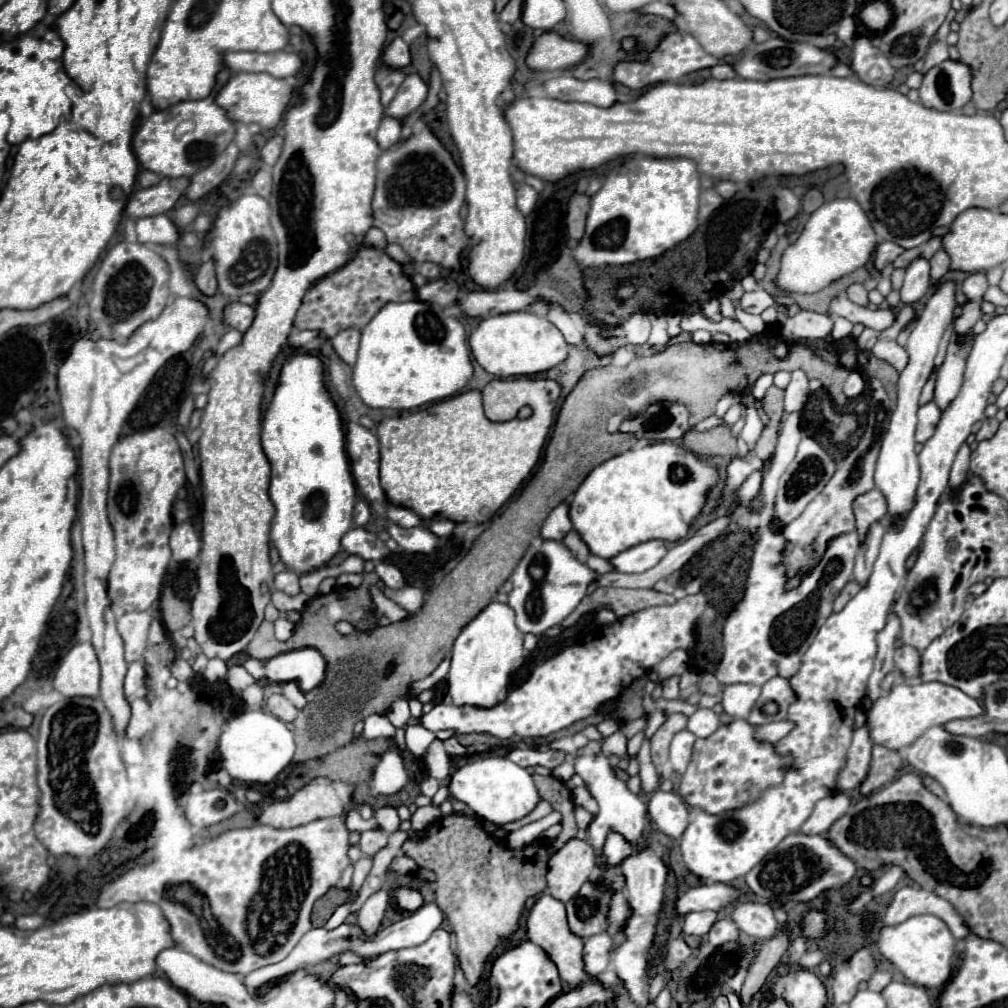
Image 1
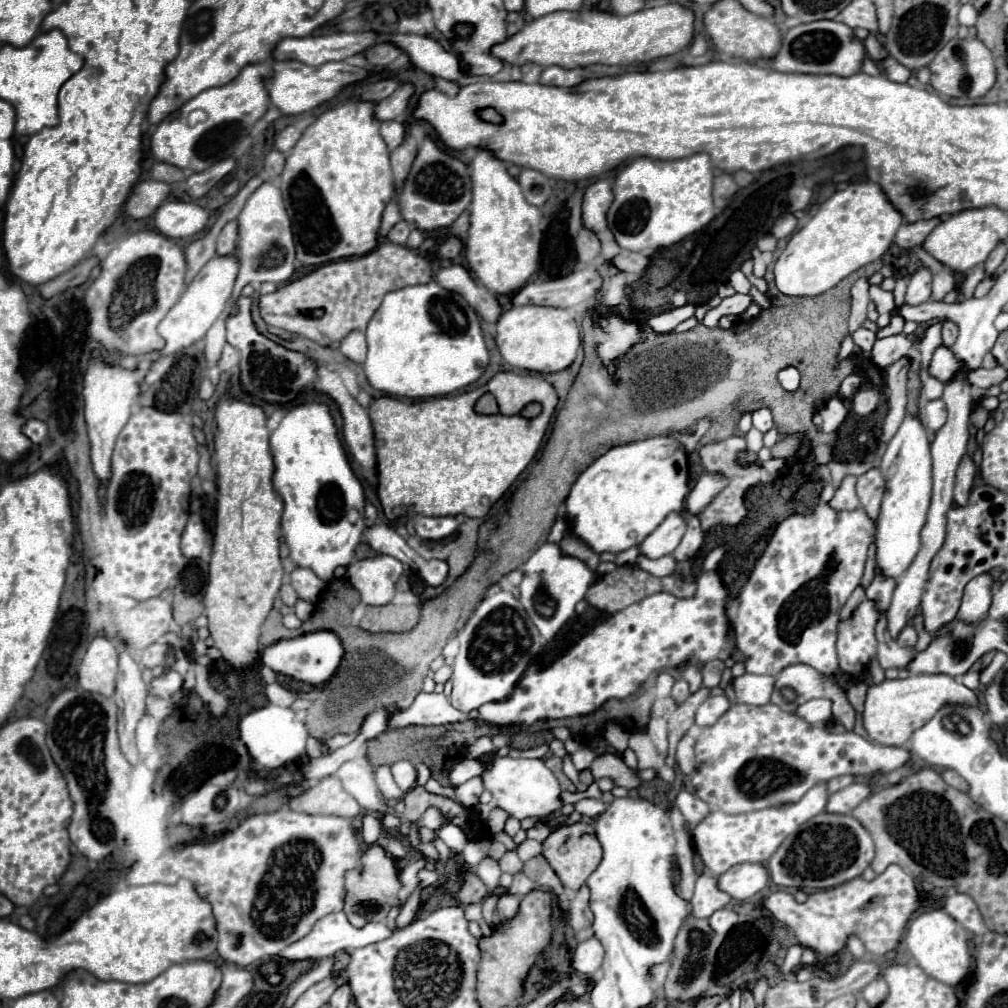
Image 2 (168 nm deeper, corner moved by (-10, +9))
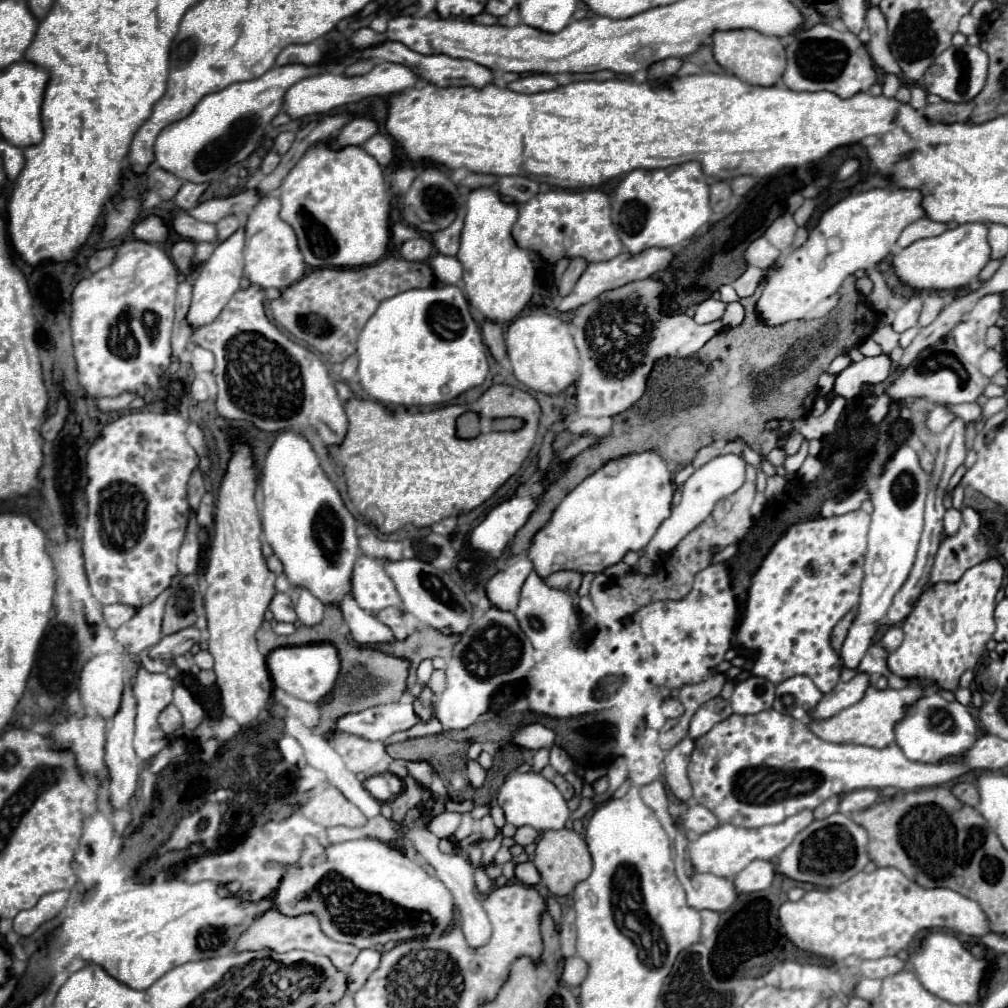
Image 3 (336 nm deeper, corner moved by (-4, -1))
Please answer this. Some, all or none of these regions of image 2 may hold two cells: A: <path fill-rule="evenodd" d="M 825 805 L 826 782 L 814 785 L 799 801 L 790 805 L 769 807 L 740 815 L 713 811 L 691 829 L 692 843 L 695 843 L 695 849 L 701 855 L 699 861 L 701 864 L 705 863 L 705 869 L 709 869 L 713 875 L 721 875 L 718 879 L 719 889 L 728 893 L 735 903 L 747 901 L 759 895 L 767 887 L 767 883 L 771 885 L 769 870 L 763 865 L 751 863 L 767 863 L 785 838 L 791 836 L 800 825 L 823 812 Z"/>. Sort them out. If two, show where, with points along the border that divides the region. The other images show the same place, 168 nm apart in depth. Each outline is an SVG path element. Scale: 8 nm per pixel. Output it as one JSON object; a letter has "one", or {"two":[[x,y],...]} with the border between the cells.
{"A":{"two":[[750,863],[737,863],[721,875]]}}

